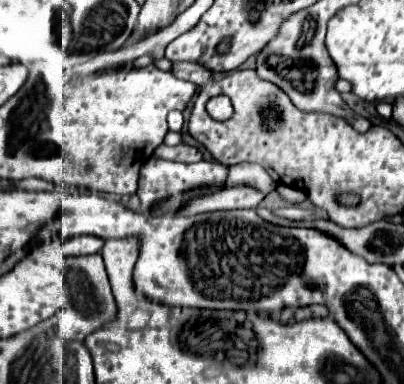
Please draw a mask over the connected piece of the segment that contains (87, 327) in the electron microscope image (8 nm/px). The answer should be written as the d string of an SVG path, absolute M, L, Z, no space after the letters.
M100 253L68 257L66 285L68 285L68 309L56 315L56 329L64 341L82 341L86 335L96 331L106 321L116 319L118 307L116 307L116 299L112 295Z

